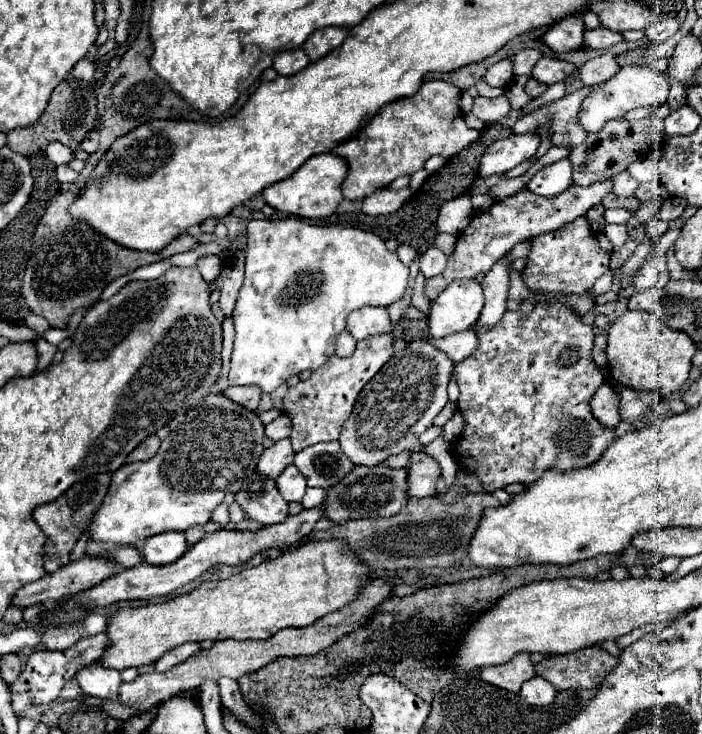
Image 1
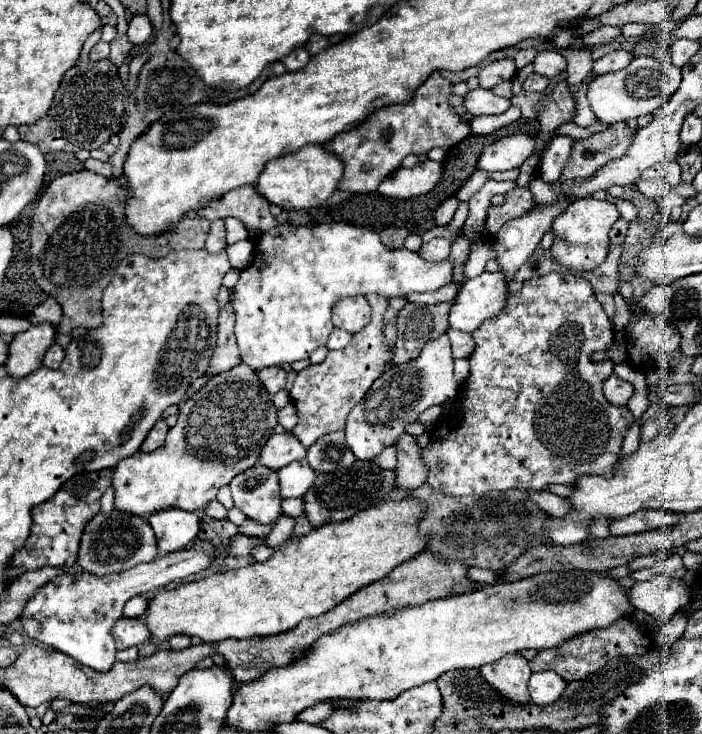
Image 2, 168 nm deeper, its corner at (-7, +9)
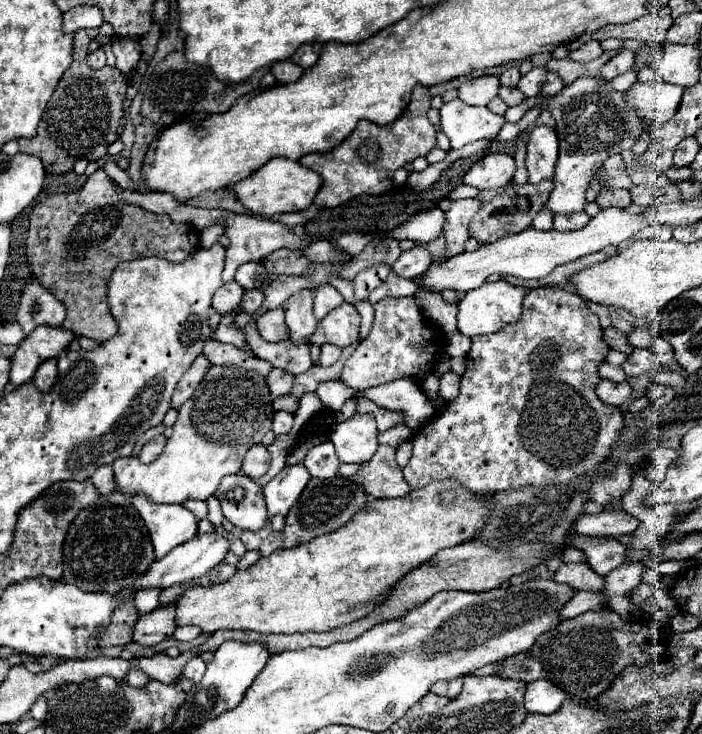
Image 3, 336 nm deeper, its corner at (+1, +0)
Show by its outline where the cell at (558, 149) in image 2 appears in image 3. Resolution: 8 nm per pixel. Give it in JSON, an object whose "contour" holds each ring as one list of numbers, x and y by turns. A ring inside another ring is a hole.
{"contour":[[535,125,529,131,527,141,527,175,529,183,539,183,543,179,551,179,557,163,557,133,553,127,547,125]]}

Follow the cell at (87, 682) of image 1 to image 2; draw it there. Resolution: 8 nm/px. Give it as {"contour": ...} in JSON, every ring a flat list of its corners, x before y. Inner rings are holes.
{"contour":[[179,550,165,556,157,556,155,560,147,564,139,564,127,572,109,574,109,576,95,576,95,574,63,574,61,578,55,578,43,586,43,590,37,590,37,594,27,602,21,622,25,632,75,658,79,664,93,668,95,672,109,672,115,664,115,640,111,636,111,626,115,620,121,618,123,604,139,596,143,592,155,590,159,586,169,584,171,580,179,580,185,576,191,576,195,572,201,572,209,568,211,558,205,558,199,550]]}

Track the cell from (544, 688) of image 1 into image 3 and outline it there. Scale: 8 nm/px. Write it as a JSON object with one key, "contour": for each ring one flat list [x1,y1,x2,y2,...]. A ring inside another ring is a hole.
{"contour":[[537,679,527,685,525,693,525,709,529,713,541,713,541,715,551,715,555,713,563,701,567,699,567,693,559,687,555,687,551,681]]}

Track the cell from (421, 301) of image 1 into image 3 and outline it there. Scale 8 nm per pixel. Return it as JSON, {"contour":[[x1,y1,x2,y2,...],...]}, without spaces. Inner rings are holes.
{"contour":[[419,289,415,293,415,299,423,311,425,317,429,317,431,321,435,321,439,327,443,327,443,331,451,333,457,329,457,305,447,303,441,293,429,293]]}

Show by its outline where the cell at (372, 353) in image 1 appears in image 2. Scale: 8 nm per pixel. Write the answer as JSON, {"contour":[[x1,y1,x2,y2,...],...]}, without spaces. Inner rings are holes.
{"contour":[[367,296,367,300,373,308,373,318,369,322,369,328,363,328,361,332,353,334,353,342,347,348,329,350,325,362,317,366,311,364,309,368,301,370,295,376,295,382,289,390,291,402,295,404,299,414,299,422,293,428,293,434,303,442,305,448,309,448,319,436,345,428,351,408,365,396,367,388,373,384,375,378,379,378,379,374,383,374,385,366,393,358,393,350,387,346,387,340,383,336,385,328,383,318,389,302,385,298,375,298,375,296]]}

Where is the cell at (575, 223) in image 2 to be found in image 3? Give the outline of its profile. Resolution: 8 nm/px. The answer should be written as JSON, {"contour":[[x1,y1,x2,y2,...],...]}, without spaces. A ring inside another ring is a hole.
{"contour":[[577,211,577,213,567,213,567,215,555,215,553,221,553,229,557,231,571,231,571,229,581,229,587,225,591,217,585,211]]}

